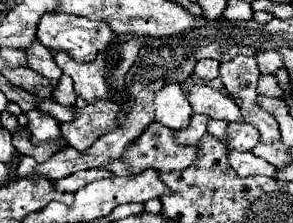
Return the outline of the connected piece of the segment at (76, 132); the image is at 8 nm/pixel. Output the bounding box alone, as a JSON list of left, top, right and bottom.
[60,98,122,152]

